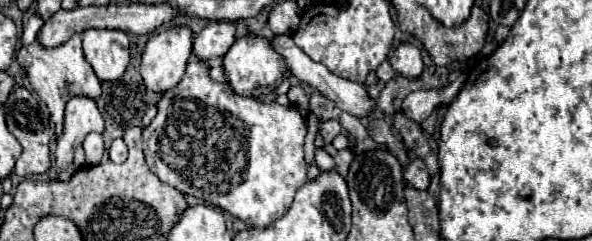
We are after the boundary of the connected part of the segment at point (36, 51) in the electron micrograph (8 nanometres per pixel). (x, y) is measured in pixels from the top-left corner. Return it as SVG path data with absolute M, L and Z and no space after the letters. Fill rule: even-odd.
M72 35L66 43L54 47L54 49L46 49L40 45L40 41L34 41L28 47L22 47L16 55L16 61L20 63L20 67L26 71L28 81L32 85L32 89L38 93L38 97L46 103L48 111L50 111L50 119L56 127L56 135L60 137L64 133L64 109L66 103L72 97L90 97L90 99L98 99L102 95L100 89L100 79L94 75L92 67L88 65L88 61L82 55L82 45L80 45L80 35Z

